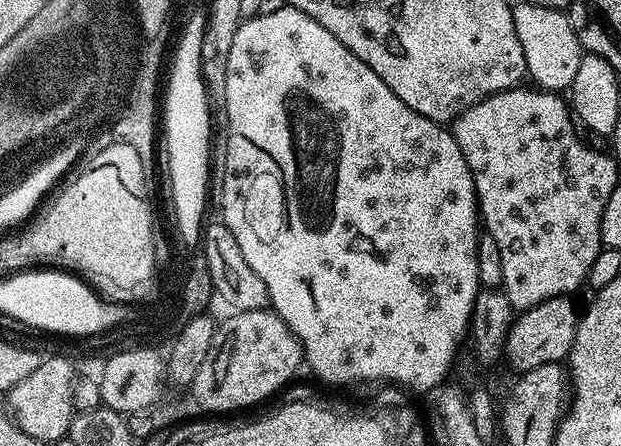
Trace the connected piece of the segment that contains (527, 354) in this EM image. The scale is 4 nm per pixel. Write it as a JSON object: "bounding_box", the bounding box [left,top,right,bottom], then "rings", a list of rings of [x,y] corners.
{"bounding_box":[503,297,579,374],"rings":[[[552,297],[535,308],[522,311],[515,319],[505,338],[503,354],[506,363],[522,374],[542,364],[564,361],[574,343],[579,310],[570,297]]]}

